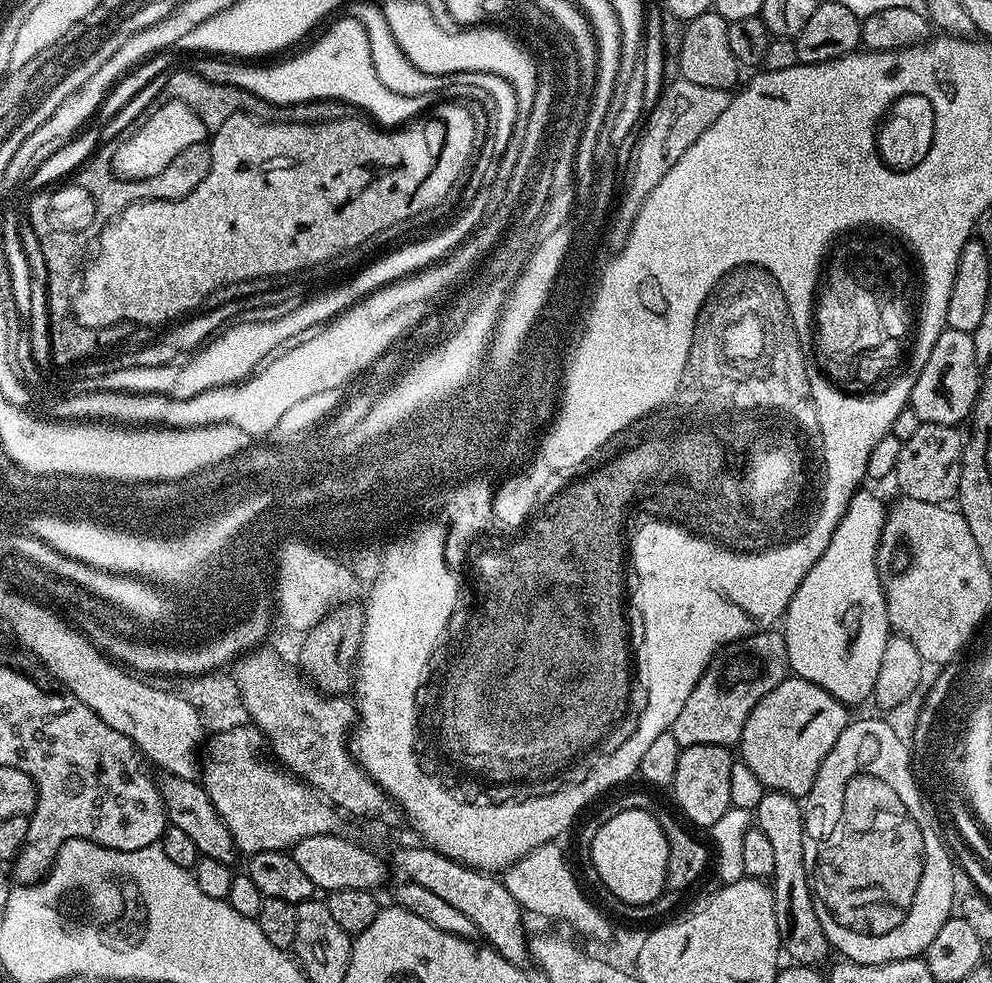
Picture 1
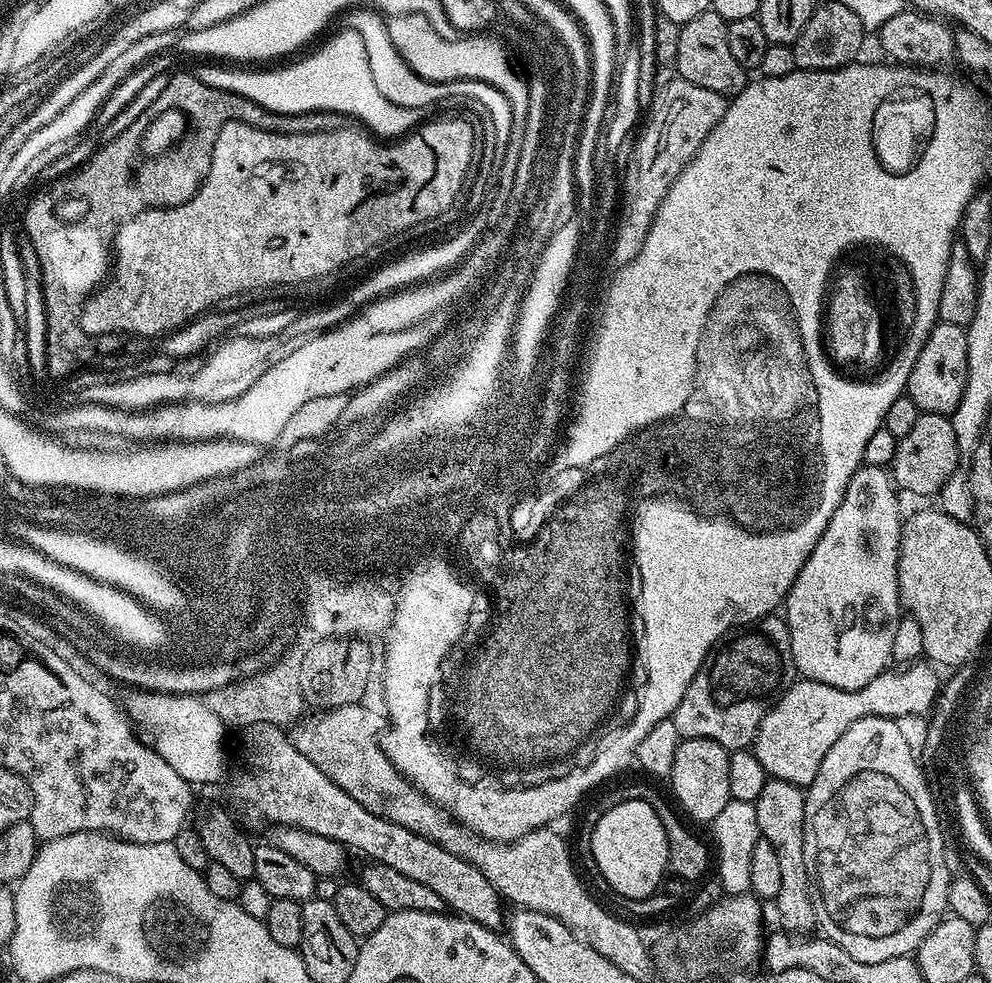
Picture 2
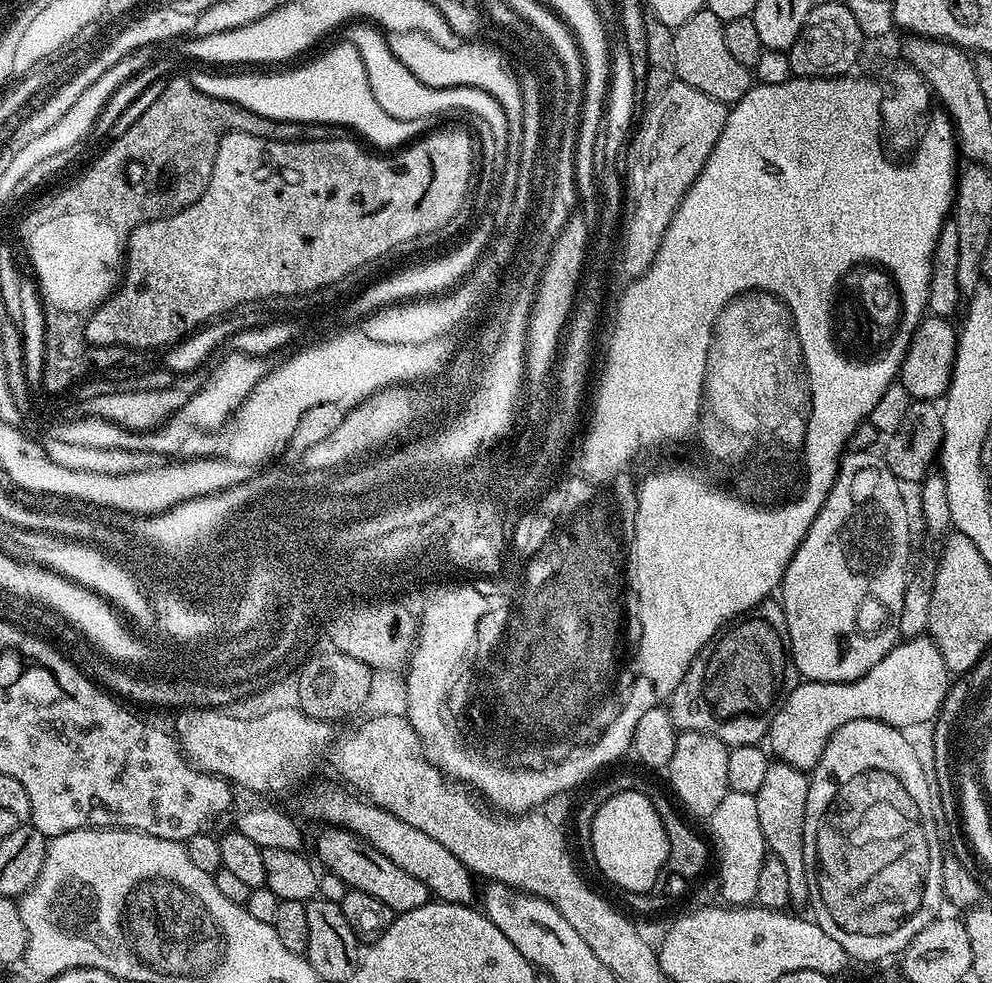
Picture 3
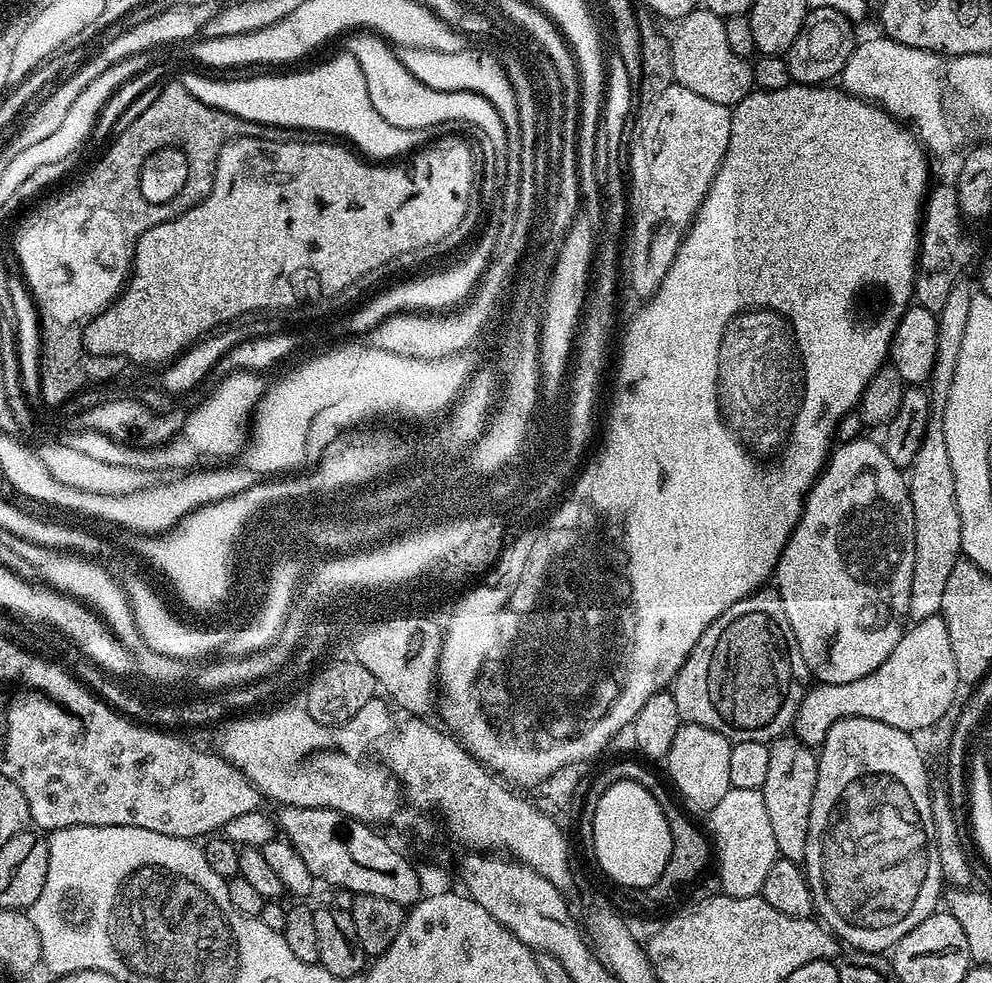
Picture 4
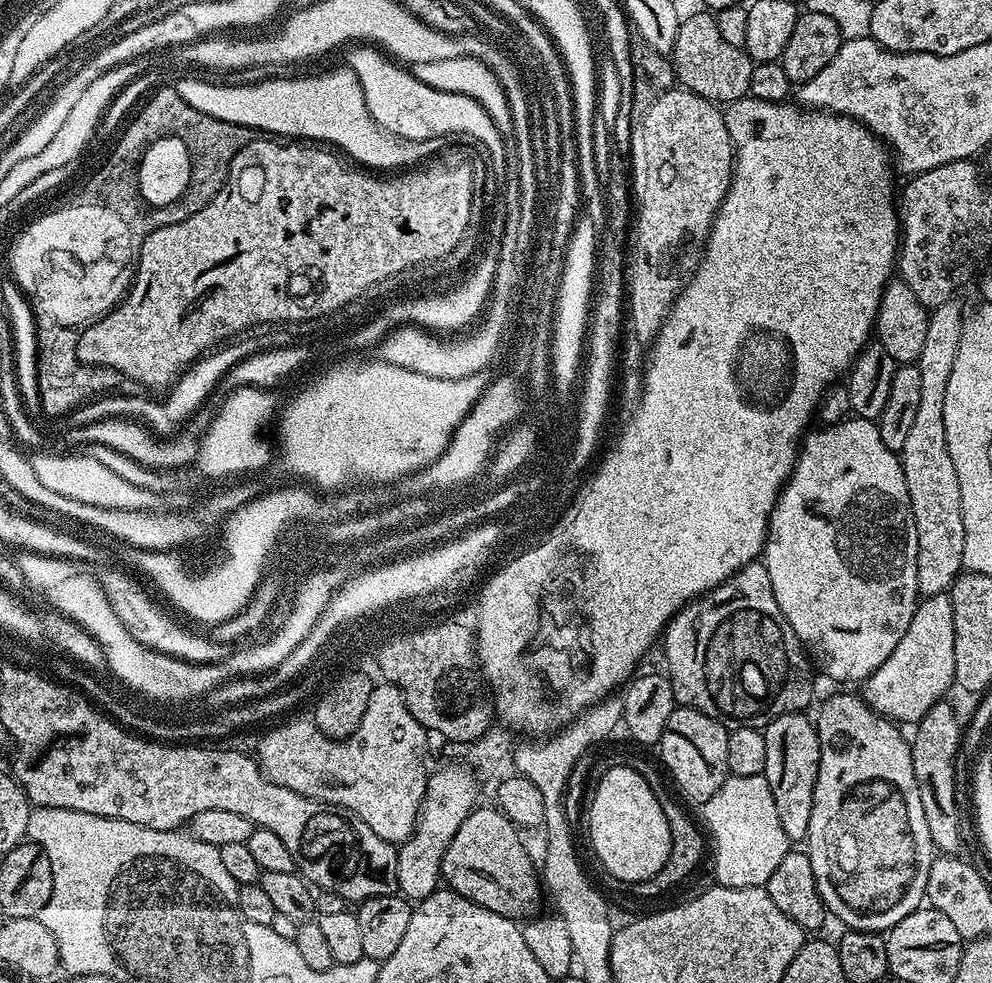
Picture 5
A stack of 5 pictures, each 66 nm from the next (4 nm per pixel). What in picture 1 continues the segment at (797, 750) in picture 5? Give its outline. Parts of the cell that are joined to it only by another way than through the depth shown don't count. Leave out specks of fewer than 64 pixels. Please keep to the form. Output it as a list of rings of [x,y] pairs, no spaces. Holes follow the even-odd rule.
[[[765,791],[762,802],[758,802],[754,810],[754,824],[762,830],[762,834],[766,834],[774,850],[774,874],[770,880],[770,887],[783,951],[787,955],[789,952],[796,959],[793,961],[797,965],[823,965],[829,959],[830,945],[822,930],[822,922],[818,922],[808,881],[804,853],[804,810],[801,801],[785,792]]]

